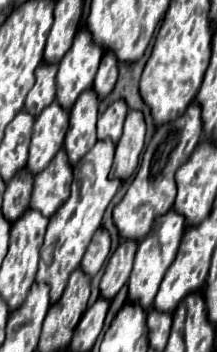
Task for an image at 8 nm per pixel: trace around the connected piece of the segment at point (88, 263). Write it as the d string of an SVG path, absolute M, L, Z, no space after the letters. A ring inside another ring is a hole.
M100 227L98 233L94 233L92 243L90 243L90 247L82 259L82 265L80 265L82 271L88 277L94 277L102 269L102 265L106 263L108 255L110 255L110 235L104 227Z

